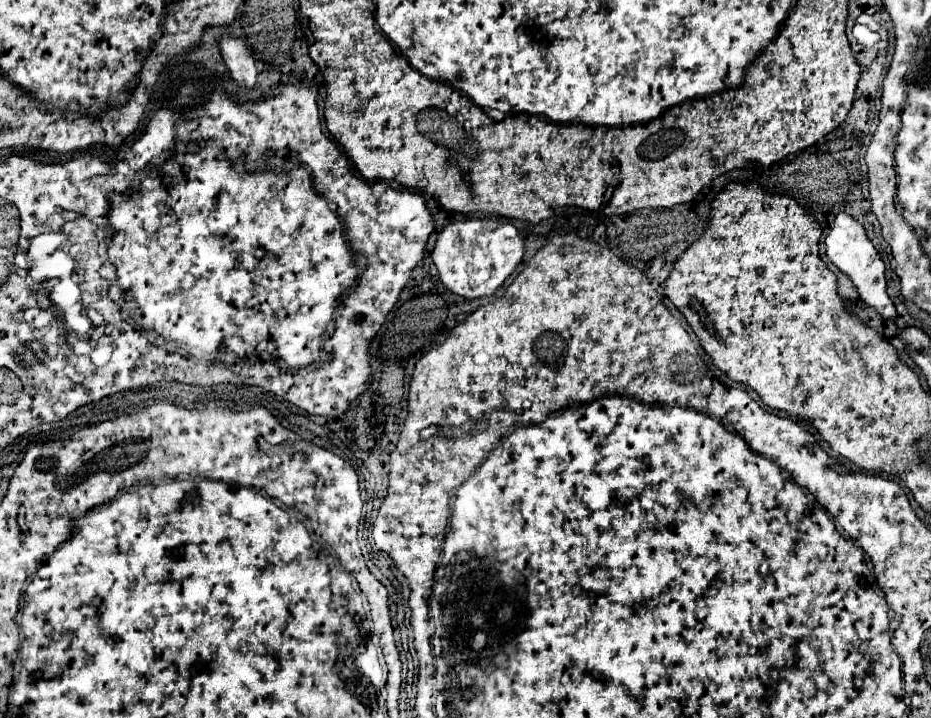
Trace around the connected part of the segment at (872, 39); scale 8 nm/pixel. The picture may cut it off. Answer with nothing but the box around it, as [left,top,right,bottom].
[853,24,880,48]

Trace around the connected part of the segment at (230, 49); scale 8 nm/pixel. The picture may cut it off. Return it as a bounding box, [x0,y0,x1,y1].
[219,36,257,92]

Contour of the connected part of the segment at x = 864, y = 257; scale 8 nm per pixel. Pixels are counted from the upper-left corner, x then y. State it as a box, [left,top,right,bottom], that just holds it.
[825,214,897,318]

